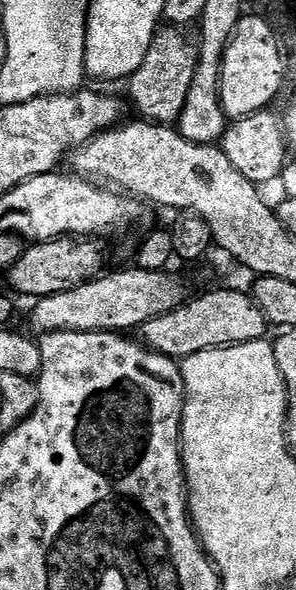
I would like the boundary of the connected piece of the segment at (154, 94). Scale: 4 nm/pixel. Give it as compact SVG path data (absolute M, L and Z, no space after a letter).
M163 26L156 32L153 42L149 46L149 54L145 54L145 62L141 62L139 69L129 78L131 84L131 104L140 112L144 121L152 124L174 125L185 109L190 86L193 83L194 71L197 70L199 58L199 44L194 35L186 36L184 29L179 26Z

